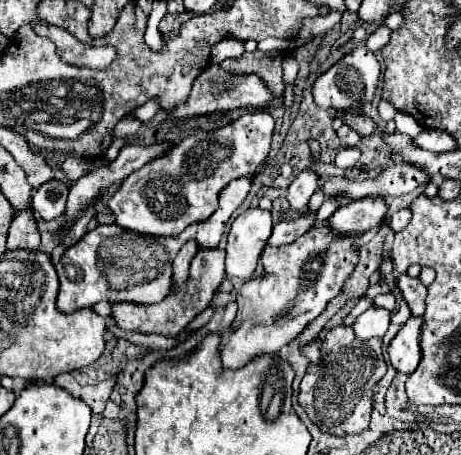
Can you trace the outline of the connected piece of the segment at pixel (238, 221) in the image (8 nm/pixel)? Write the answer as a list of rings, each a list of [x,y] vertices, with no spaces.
[[[249,208],[235,218],[225,248],[225,271],[228,277],[249,280],[253,276],[271,230],[273,218],[267,210]]]

